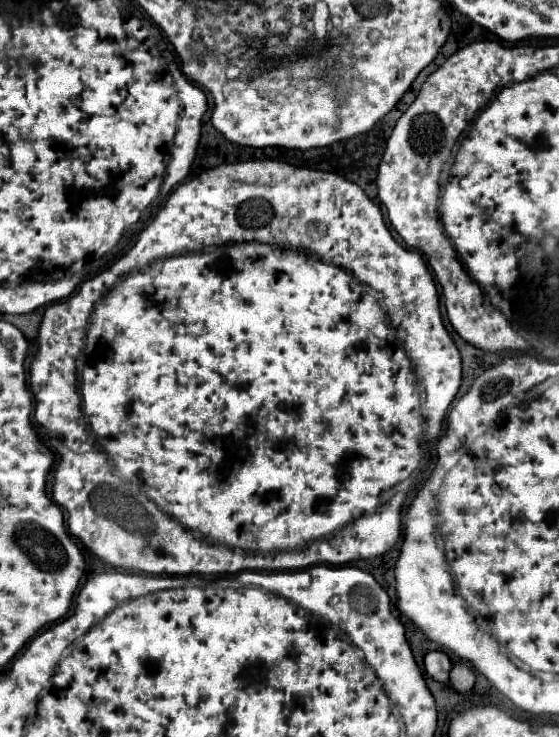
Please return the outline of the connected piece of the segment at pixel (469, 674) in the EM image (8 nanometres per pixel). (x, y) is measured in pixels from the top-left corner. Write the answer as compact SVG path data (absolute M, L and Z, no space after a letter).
M454 661L452 669L450 669L450 683L456 691L470 691L474 685L474 671L462 663L462 661Z

